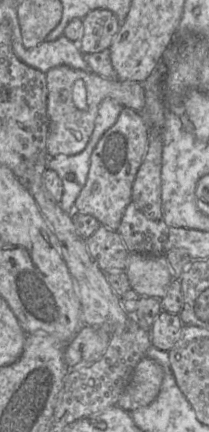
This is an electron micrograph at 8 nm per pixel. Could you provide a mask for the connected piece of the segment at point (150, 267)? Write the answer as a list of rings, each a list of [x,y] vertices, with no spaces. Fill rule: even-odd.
[[[129,253],[125,273],[131,288],[139,296],[160,300],[174,279],[166,256]]]

